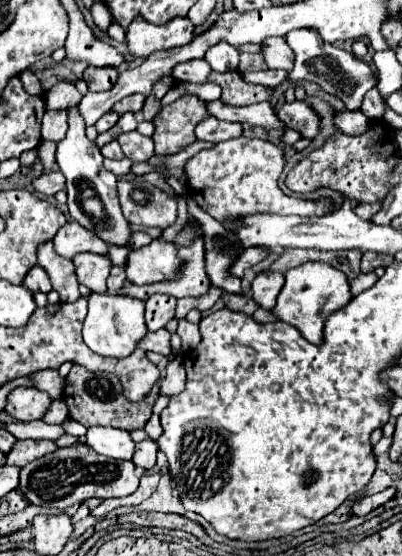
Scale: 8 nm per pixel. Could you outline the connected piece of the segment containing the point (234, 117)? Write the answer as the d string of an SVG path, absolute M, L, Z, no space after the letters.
M212 101L208 103L208 113L216 119L222 121L232 121L232 123L248 123L252 127L262 127L262 129L278 129L286 131L288 125L284 125L276 113L272 111L270 105L248 105L248 107L230 107L222 105L222 101Z

